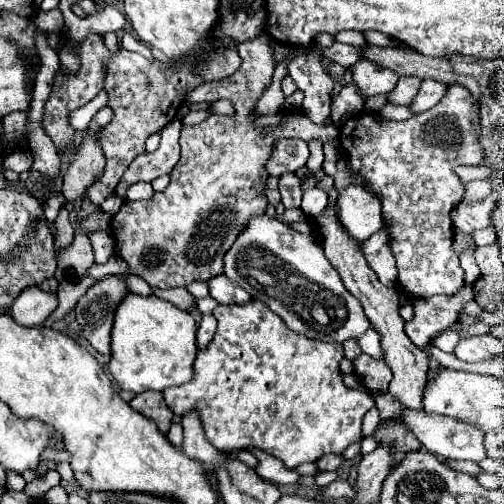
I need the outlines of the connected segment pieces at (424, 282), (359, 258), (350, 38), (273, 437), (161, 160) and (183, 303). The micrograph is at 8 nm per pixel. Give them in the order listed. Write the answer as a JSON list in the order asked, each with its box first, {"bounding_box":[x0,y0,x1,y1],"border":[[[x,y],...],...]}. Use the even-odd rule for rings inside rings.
[{"bounding_box":[339,85,483,295],"border":[[[449,85],[439,105],[407,121],[387,123],[377,115],[355,115],[341,127],[339,143],[349,159],[349,169],[359,175],[367,183],[367,189],[377,193],[383,203],[383,221],[391,225],[391,249],[399,269],[397,283],[411,295],[455,295],[459,287],[463,287],[463,269],[451,247],[453,225],[449,213],[463,197],[463,181],[457,179],[453,169],[457,165],[479,165],[479,159],[483,157],[475,135],[479,135],[479,107],[463,85]]]},{"bounding_box":[315,207,429,409],"border":[[[325,207],[325,211],[319,213],[319,217],[315,217],[317,225],[321,227],[323,233],[323,249],[325,249],[325,257],[331,261],[331,265],[337,269],[339,277],[343,279],[347,291],[351,291],[351,295],[355,295],[363,309],[365,315],[369,317],[373,327],[379,327],[379,331],[383,331],[383,345],[387,347],[387,355],[385,355],[385,363],[393,369],[393,381],[389,383],[391,393],[395,395],[395,399],[399,399],[399,403],[405,403],[405,407],[411,409],[421,409],[421,395],[423,395],[423,383],[427,381],[427,369],[429,369],[429,359],[427,353],[419,347],[415,347],[409,337],[403,331],[405,321],[399,315],[399,295],[395,289],[385,287],[375,271],[367,265],[363,251],[361,251],[361,243],[357,239],[353,239],[343,225],[337,219],[337,207]]]},{"bounding_box":[335,31,367,47],"border":[[[341,31],[339,35],[335,35],[335,41],[339,41],[339,43],[347,43],[347,45],[355,45],[355,47],[359,47],[359,45],[367,45],[363,33],[357,33],[357,31]]]},{"bounding_box":[163,299,373,469],"border":[[[257,299],[245,305],[217,305],[213,315],[217,319],[217,331],[211,343],[197,353],[195,379],[163,391],[167,407],[177,417],[197,411],[209,443],[217,449],[237,453],[245,447],[257,447],[281,459],[287,469],[317,461],[327,453],[341,455],[349,443],[361,439],[361,421],[373,409],[373,399],[365,391],[343,385],[339,371],[339,363],[345,357],[343,345],[315,341],[291,331],[277,313]]]},{"bounding_box":[117,119,181,199],"border":[[[174,119],[161,130],[161,143],[159,149],[153,153],[143,153],[135,157],[135,161],[127,167],[125,175],[121,177],[117,185],[117,195],[125,199],[125,193],[129,185],[137,181],[153,181],[159,175],[169,173],[175,163],[180,159],[179,137],[181,131],[181,121]]]},{"bounding_box":[153,287,195,311],"border":[[[177,287],[177,289],[153,289],[153,295],[173,303],[181,311],[191,311],[191,307],[195,305],[195,297],[185,287]]]}]

